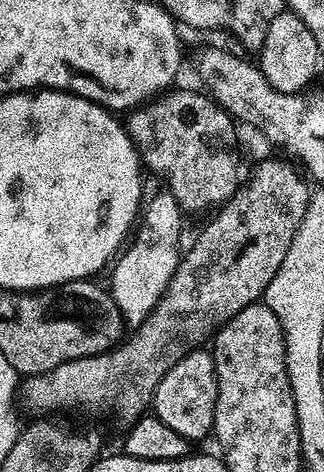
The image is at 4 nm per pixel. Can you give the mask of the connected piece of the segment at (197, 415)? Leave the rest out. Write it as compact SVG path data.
M196 347L183 358L157 383L155 394L151 397L154 416L167 424L172 431L177 431L187 441L198 443L202 437L210 438L215 427L217 411L217 371L215 359L206 348Z

